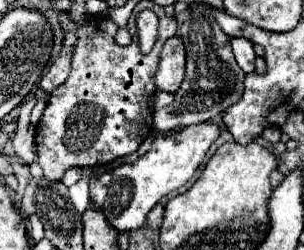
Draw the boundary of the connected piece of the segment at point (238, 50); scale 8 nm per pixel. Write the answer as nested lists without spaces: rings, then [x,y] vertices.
[[[233,38],[231,46],[233,46],[233,54],[237,58],[239,68],[245,74],[251,74],[255,70],[255,58],[257,58],[255,50],[253,50],[253,44],[249,40],[243,40],[243,38]]]

